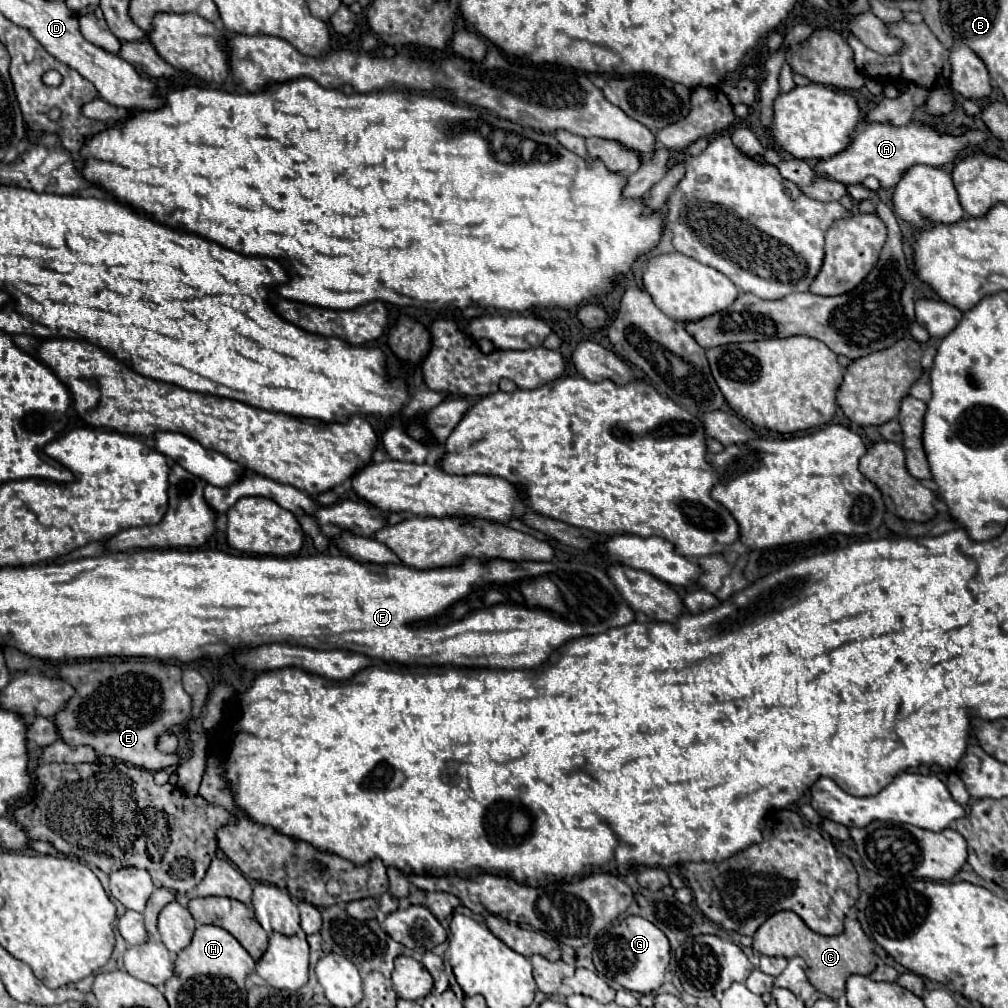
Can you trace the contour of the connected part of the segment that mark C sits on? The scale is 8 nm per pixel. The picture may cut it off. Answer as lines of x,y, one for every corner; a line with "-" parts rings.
779,911
771,919
767,919
759,931
753,935
753,949
761,955
771,957
803,957
809,965
809,981
811,985
825,993
831,999
839,999
845,995
845,981
849,975
871,975
877,965
877,955
873,951
873,941
863,933
857,919
849,919
845,923
845,931
833,937
819,935
805,927
803,919
793,911

